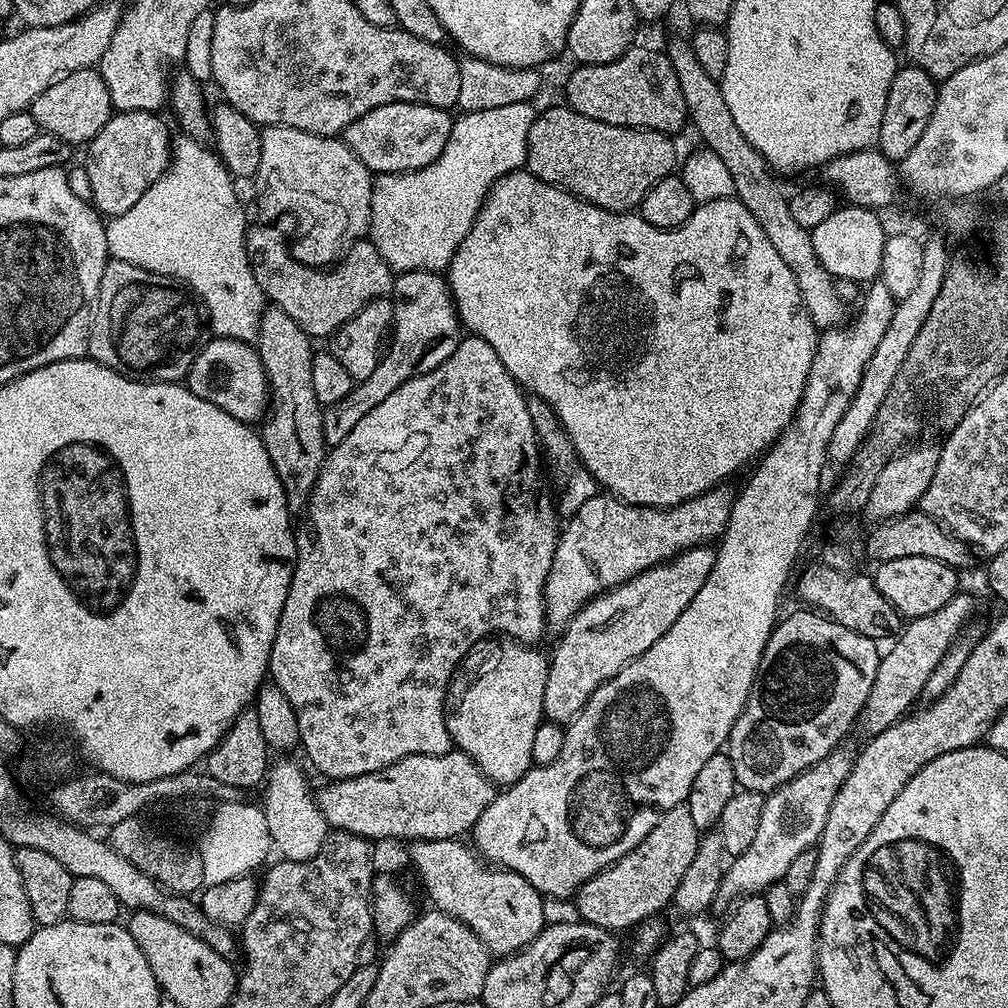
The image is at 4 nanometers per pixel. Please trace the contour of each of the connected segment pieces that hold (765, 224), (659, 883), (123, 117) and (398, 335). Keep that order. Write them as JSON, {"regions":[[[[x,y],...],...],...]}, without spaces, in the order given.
{"regions":[[[[687,39],[670,41],[668,48],[666,47],[666,55],[674,66],[674,74],[678,74],[678,86],[682,86],[682,98],[686,102],[690,124],[696,127],[697,134],[704,139],[701,140],[703,147],[722,158],[726,170],[730,170],[730,178],[734,178],[735,199],[740,200],[742,206],[750,210],[750,214],[754,214],[754,222],[762,226],[762,234],[770,238],[770,246],[774,246],[774,250],[778,250],[782,257],[782,262],[790,266],[790,274],[794,274],[794,282],[798,282],[798,294],[802,294],[802,302],[809,318],[820,330],[843,325],[844,300],[836,289],[837,281],[828,273],[826,266],[818,262],[818,254],[814,254],[811,231],[798,226],[794,214],[790,214],[789,193],[786,194],[780,189],[779,182],[775,180],[777,177],[764,161],[762,153],[754,150],[754,146],[746,142],[746,134],[738,130],[730,114],[730,106],[726,106],[719,79],[706,74]]],[[[687,802],[671,808],[634,850],[594,874],[576,891],[574,903],[581,921],[616,934],[619,928],[632,928],[662,911],[667,904],[669,907],[676,899],[682,874],[686,874],[698,854],[701,835],[701,828],[694,826]]],[[[116,112],[87,144],[88,157],[82,160],[82,166],[90,174],[91,203],[101,217],[126,214],[168,171],[174,136],[160,118],[154,112]]],[[[430,271],[399,273],[393,281],[392,298],[395,298],[396,302],[394,304],[394,332],[390,346],[388,348],[387,345],[378,366],[375,367],[369,378],[357,381],[341,402],[327,405],[324,408],[323,438],[325,445],[337,445],[342,442],[370,410],[374,410],[375,406],[384,402],[390,394],[398,390],[410,378],[436,369],[454,352],[462,338],[462,325],[456,312],[456,305],[453,302],[452,292],[448,288],[447,279],[443,275]]]]}

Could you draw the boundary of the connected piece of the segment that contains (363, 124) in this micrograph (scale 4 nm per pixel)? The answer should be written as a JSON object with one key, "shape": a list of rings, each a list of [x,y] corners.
{"shape":[[[390,102],[386,106],[372,108],[362,114],[362,118],[350,122],[350,126],[342,133],[342,139],[373,174],[422,170],[422,166],[430,166],[430,162],[434,162],[434,158],[438,158],[442,150],[446,150],[446,142],[452,133],[453,119],[453,113],[447,108],[435,108],[414,102]]]}

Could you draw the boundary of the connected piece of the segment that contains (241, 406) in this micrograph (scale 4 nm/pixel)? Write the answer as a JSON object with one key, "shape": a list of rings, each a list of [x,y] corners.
{"shape":[[[229,336],[209,339],[190,366],[186,387],[198,394],[198,398],[206,398],[206,402],[226,410],[226,414],[249,426],[263,421],[270,408],[266,370],[260,361],[260,353],[246,340]]]}

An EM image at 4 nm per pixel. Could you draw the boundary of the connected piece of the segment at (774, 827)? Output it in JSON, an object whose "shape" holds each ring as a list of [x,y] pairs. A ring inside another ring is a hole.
{"shape":[[[836,748],[826,758],[822,758],[822,762],[810,766],[790,782],[767,793],[754,843],[725,867],[716,895],[717,909],[727,909],[741,896],[762,894],[772,884],[781,883],[794,858],[803,851],[815,849],[822,834],[822,826],[826,826],[830,802],[834,802],[836,792],[842,782],[846,782],[854,763],[853,753],[848,753],[846,748]]]}

